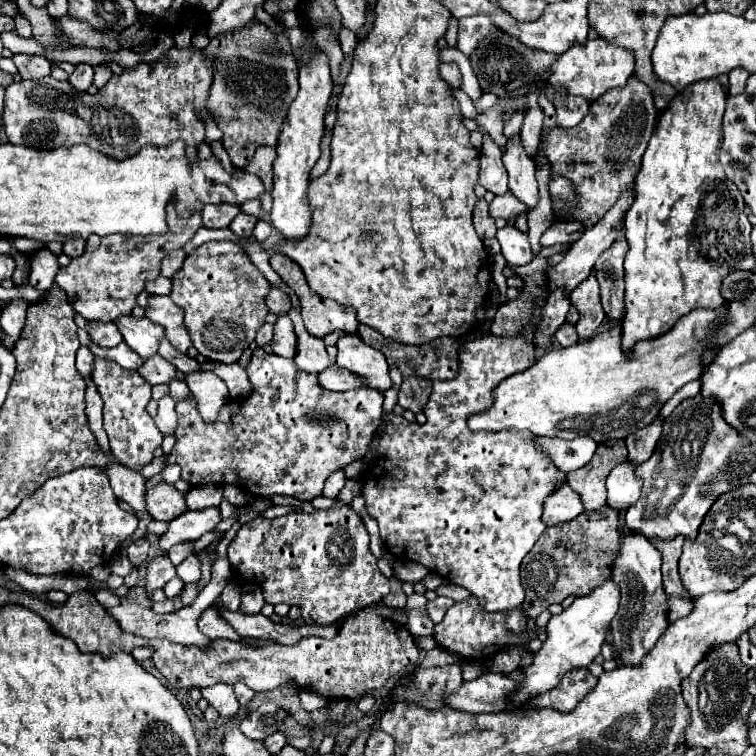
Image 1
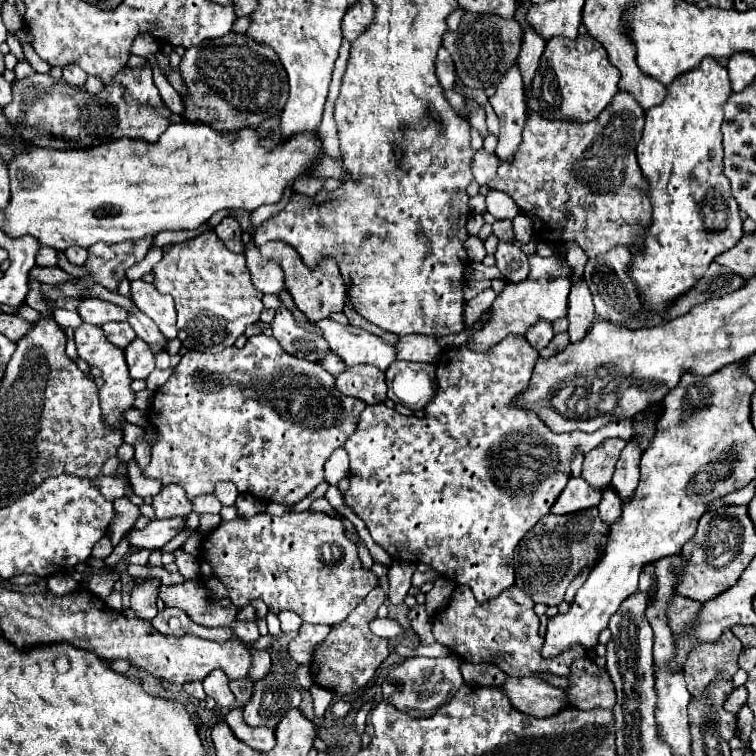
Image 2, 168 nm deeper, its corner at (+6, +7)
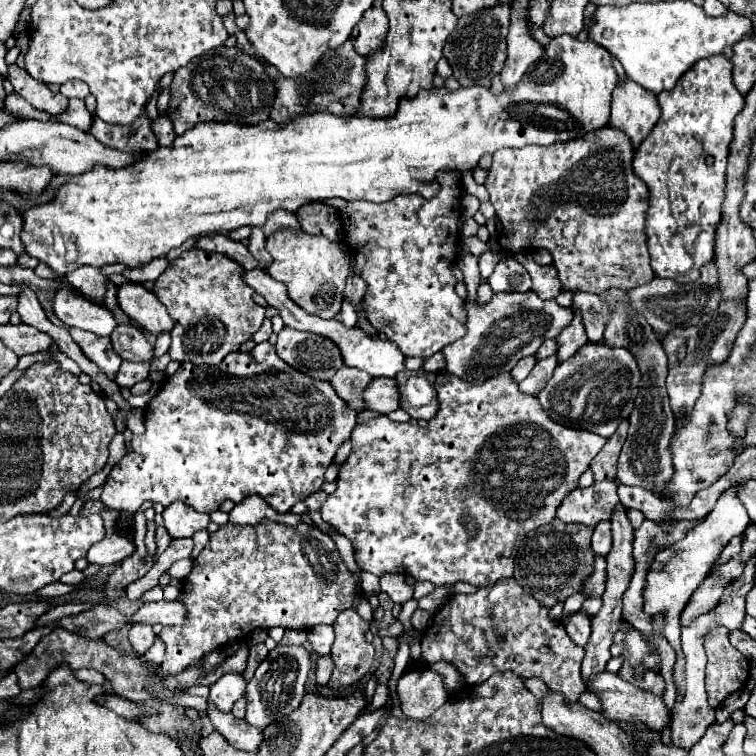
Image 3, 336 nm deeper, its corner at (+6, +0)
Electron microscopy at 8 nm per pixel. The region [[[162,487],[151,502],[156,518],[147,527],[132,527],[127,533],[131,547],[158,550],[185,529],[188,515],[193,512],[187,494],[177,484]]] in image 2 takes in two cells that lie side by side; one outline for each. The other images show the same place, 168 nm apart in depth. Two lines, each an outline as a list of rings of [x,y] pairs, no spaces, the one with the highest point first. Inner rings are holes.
[[[170,484],[162,487],[151,502],[156,518],[188,517],[193,512],[191,502],[181,486]]]
[[[181,516],[166,519],[152,518],[152,521],[145,528],[132,527],[127,533],[130,546],[158,550],[185,529],[187,518]]]

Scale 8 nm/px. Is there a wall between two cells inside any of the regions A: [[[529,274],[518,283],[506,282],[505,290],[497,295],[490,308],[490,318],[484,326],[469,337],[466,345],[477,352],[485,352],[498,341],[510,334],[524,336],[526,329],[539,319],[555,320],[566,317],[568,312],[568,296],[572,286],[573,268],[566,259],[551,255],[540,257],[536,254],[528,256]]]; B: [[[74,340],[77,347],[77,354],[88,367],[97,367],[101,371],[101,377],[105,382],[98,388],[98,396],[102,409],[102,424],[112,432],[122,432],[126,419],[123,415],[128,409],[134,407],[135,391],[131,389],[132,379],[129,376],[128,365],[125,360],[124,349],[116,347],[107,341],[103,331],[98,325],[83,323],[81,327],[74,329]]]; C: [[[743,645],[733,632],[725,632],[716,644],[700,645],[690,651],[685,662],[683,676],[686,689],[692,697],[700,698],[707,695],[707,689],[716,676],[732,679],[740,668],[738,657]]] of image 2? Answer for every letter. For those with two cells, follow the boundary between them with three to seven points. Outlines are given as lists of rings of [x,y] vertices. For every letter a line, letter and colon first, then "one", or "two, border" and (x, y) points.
A: one
B: one
C: one

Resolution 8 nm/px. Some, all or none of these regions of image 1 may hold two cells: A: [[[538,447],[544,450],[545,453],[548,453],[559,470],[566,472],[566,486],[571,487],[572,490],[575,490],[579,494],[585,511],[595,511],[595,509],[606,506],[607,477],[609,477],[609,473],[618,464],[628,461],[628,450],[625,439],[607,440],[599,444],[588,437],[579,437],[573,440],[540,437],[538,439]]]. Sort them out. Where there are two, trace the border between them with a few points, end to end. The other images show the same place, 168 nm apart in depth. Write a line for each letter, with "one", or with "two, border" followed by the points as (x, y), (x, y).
A: two, border (599, 444), (588, 462), (566, 473)

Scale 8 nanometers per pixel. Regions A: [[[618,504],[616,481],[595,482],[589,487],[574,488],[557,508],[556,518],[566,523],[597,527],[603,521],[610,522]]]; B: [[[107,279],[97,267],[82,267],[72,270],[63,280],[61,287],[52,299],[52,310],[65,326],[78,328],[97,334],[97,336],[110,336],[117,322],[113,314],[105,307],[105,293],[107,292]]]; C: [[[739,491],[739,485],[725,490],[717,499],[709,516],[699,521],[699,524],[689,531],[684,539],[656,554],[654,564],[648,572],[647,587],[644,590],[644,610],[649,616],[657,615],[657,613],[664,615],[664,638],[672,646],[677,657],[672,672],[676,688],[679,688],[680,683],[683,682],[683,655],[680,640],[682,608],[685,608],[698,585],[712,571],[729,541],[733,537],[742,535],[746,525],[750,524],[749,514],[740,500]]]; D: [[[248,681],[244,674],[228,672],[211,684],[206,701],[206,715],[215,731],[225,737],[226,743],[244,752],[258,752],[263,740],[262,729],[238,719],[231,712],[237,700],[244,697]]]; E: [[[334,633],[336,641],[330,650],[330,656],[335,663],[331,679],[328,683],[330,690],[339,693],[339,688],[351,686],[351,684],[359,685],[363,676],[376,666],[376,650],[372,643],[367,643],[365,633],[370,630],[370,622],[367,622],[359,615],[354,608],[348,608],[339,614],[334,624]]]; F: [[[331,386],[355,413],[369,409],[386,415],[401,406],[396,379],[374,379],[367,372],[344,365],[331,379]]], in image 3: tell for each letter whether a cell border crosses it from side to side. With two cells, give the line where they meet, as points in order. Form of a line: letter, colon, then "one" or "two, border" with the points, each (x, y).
A: one
B: two, border (66, 278), (80, 293), (105, 308)
C: one
D: two, border (207, 700), (222, 711), (230, 712)
E: one
F: two, border (374, 379), (362, 392), (362, 398), (367, 408)

